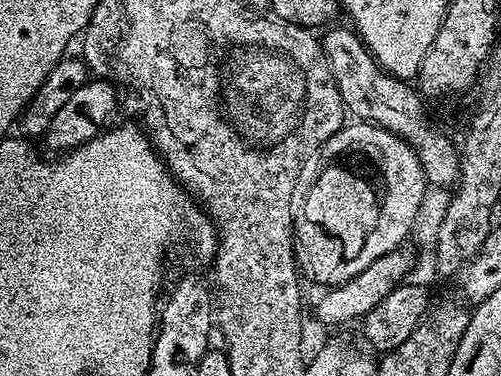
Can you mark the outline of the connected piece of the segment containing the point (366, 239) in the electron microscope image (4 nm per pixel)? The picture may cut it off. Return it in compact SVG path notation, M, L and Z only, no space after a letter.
M348 122L344 127L338 129L328 141L322 145L319 150L321 157L325 156L328 160L336 160L333 164L328 164L316 176L316 181L308 188L308 193L299 201L298 207L294 212L294 247L296 250L297 261L302 265L302 272L305 277L313 276L318 283L323 286L335 286L344 284L350 278L354 278L362 270L366 270L366 266L370 266L370 262L374 262L378 258L382 258L382 254L387 252L395 252L401 247L400 244L408 236L408 231L412 228L412 223L416 220L416 215L420 212L420 207L424 204L424 188L426 189L426 181L424 177L423 167L420 165L419 159L416 157L415 150L409 145L407 140L401 136L396 136L388 129L380 128L379 125L367 122Z

